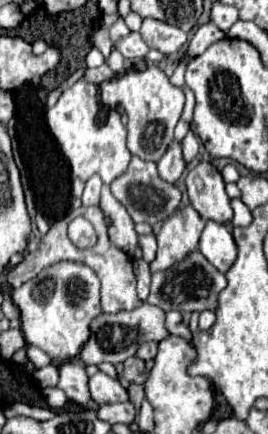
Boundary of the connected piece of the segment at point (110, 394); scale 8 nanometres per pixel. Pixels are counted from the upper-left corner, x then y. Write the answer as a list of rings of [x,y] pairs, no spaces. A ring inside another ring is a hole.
[[[97,371],[97,373],[89,379],[89,391],[91,391],[93,399],[97,399],[97,403],[101,403],[101,405],[105,405],[105,403],[129,401],[127,389],[125,389],[117,379],[105,375],[103,371]]]

